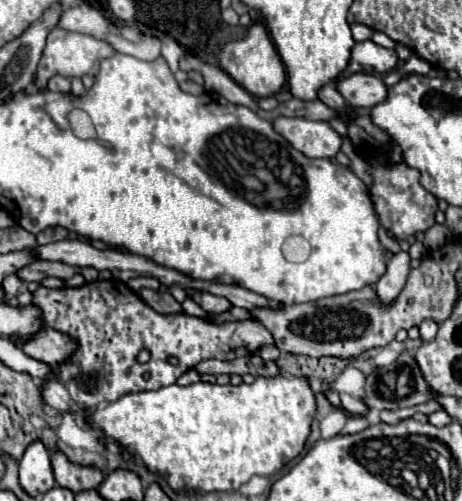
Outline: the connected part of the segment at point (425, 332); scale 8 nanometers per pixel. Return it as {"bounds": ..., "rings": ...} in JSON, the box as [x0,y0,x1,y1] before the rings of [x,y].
{"bounds":[420,320,438,342],"rings":[[[426,320],[426,322],[420,324],[420,340],[422,340],[422,342],[430,342],[430,340],[434,340],[436,332],[438,332],[438,324],[436,324],[436,322]]]}

